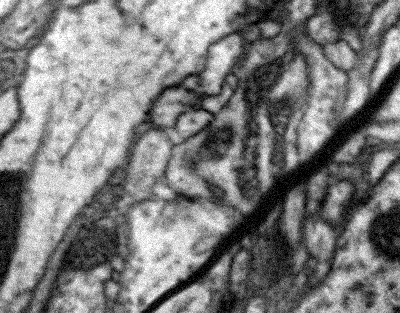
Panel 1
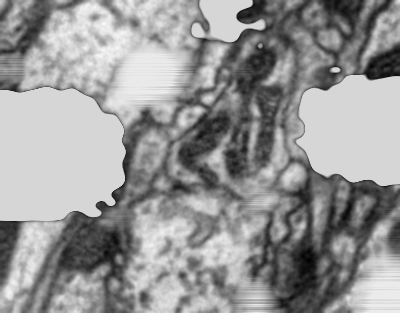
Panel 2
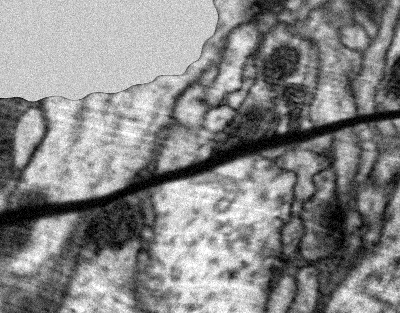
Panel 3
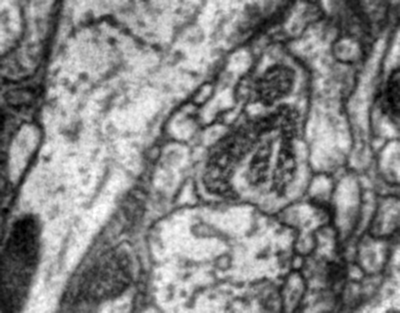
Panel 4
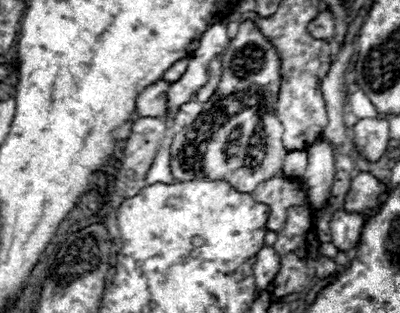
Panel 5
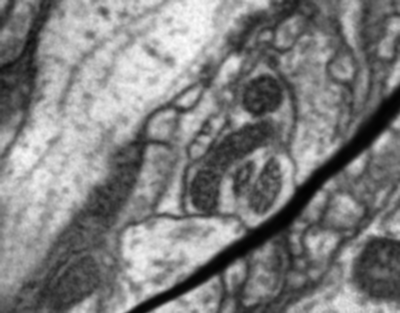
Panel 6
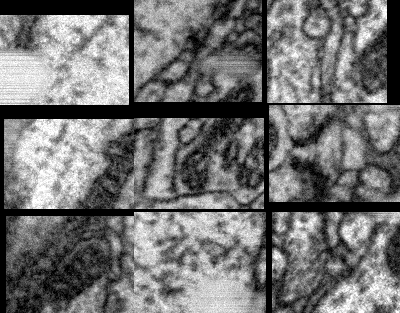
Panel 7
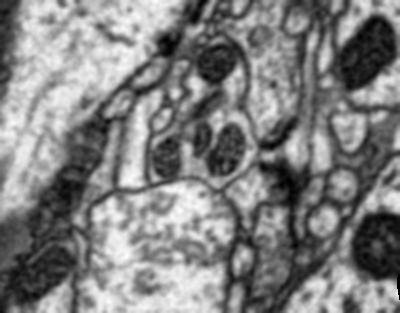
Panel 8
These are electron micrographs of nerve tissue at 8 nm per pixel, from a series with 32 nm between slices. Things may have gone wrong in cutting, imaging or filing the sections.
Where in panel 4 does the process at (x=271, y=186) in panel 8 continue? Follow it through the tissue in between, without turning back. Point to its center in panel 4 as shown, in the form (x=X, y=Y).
(x=304, y=216)

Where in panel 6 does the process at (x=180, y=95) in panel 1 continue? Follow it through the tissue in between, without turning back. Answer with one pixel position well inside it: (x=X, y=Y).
(x=161, y=127)

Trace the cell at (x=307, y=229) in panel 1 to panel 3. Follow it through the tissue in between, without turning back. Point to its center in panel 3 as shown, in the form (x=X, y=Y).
(x=371, y=202)

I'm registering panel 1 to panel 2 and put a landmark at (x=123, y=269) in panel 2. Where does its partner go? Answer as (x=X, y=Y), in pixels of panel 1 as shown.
(x=121, y=272)

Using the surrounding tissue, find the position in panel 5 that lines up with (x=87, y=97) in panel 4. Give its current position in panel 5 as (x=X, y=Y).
(x=61, y=74)

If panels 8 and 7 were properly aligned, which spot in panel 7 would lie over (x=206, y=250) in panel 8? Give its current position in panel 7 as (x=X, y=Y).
(x=233, y=252)

